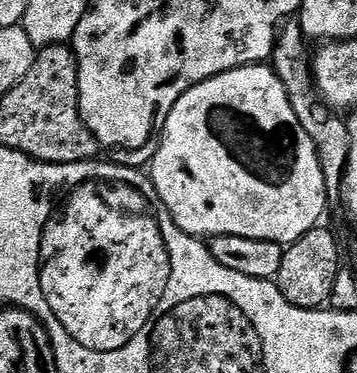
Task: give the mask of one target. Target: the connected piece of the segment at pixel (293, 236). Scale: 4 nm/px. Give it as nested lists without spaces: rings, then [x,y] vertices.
[[[269,65],[236,67],[227,73],[219,73],[207,81],[187,89],[187,93],[183,93],[183,97],[179,97],[179,101],[175,101],[175,109],[171,109],[165,122],[165,128],[161,131],[161,140],[151,164],[152,171],[153,184],[151,187],[159,203],[161,199],[160,206],[171,213],[175,225],[179,225],[179,229],[183,229],[183,233],[195,235],[201,241],[210,241],[219,237],[239,237],[288,245],[299,237],[303,237],[303,233],[307,233],[324,220],[321,218],[324,217],[325,206],[331,199],[330,192],[325,190],[319,153],[316,152],[311,138],[307,137],[307,133],[299,125],[299,118],[291,107],[291,101],[288,100],[283,81]]]

